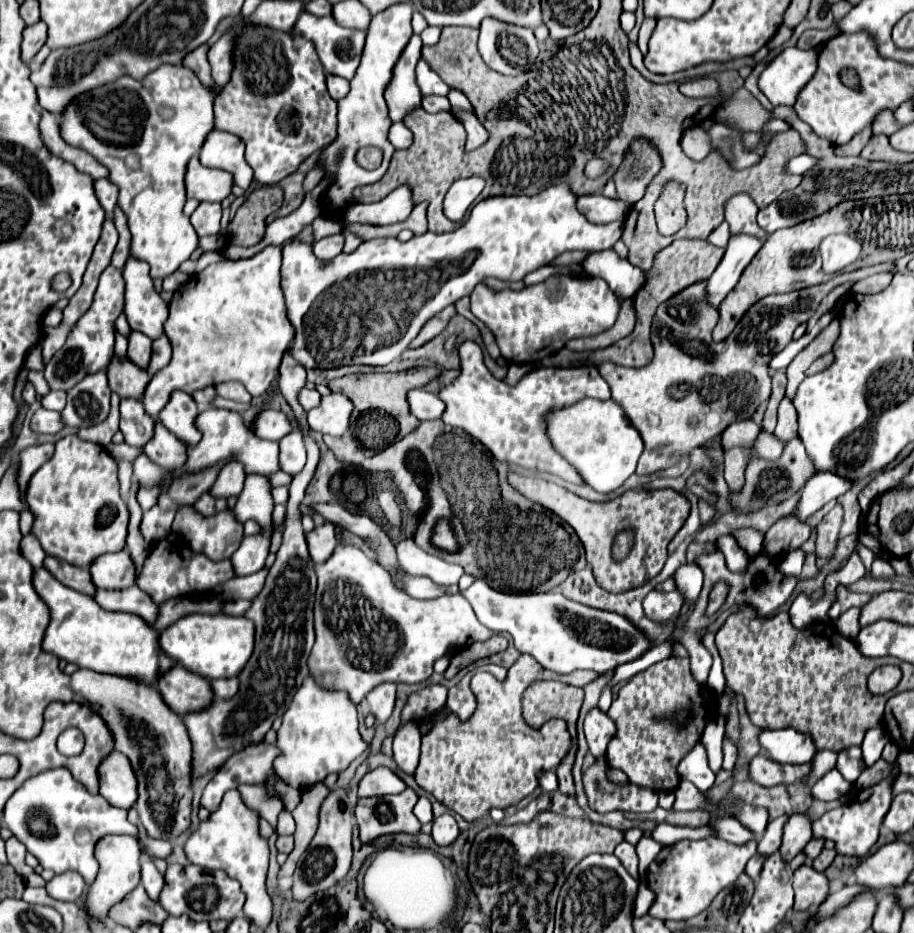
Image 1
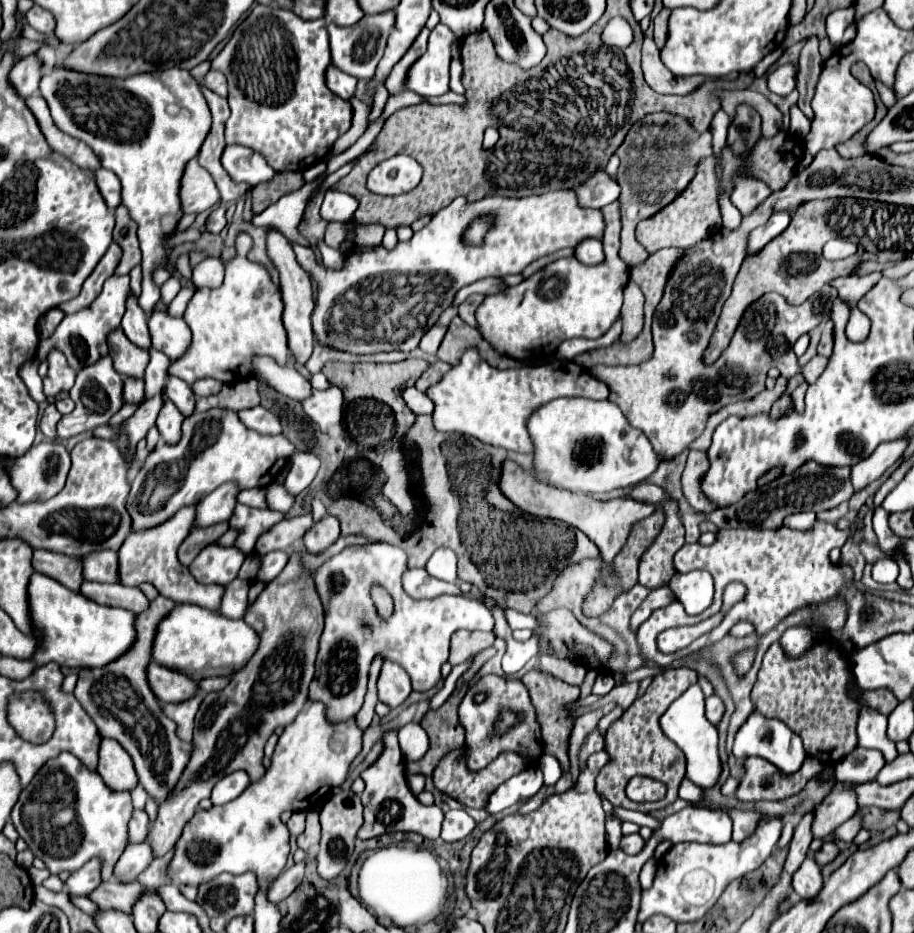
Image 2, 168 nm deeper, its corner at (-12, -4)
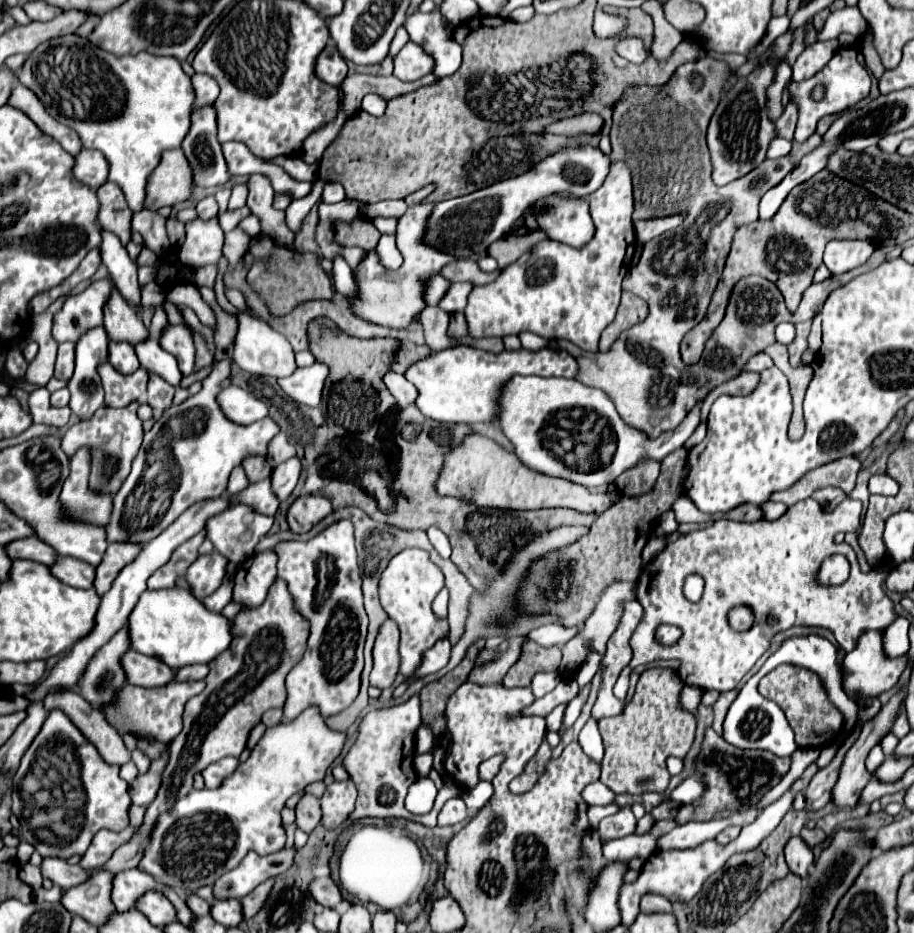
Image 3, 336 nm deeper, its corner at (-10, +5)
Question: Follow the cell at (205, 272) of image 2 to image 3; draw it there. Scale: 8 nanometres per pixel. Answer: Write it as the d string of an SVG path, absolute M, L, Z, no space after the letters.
M230 289L226 291L226 297L228 301L238 309L238 333L236 333L236 347L234 347L234 361L248 373L254 373L254 375L272 375L272 377L288 377L290 373L294 373L296 369L296 363L294 363L294 351L292 351L292 345L288 343L288 339L274 331L268 323L252 317L248 311L246 311L246 305L244 305L244 297L242 293L238 293L236 289Z

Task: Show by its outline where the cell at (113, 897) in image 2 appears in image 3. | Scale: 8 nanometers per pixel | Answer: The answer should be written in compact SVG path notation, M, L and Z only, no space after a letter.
M46 857L42 861L40 869L46 879L50 879L54 885L58 885L62 889L74 887L90 877L90 873L86 869L82 869L80 865L70 865L66 859L56 859L56 857Z

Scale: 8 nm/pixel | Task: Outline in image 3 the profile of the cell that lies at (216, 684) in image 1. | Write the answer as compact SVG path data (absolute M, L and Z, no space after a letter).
M188 665L174 673L174 681L196 681L208 675L208 665Z

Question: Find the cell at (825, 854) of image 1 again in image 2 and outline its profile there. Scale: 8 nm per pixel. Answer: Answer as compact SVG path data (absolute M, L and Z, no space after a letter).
M824 842L824 844L822 844L822 850L816 852L814 858L816 858L816 862L818 862L820 866L826 866L826 864L830 864L838 854L840 854L840 848L838 848L834 842Z

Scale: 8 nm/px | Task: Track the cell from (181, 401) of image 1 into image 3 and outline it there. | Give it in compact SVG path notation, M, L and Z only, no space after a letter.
M150 339L148 341L142 341L138 343L136 347L136 355L138 355L138 361L144 369L150 369L154 373L158 373L162 379L166 379L170 385L178 387L180 379L182 379L182 373L174 361L174 357L170 353L166 353L160 343L156 339Z

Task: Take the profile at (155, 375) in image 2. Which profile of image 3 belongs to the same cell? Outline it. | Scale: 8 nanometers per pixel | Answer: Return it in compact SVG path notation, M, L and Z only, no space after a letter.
M104 361L104 365L98 365L98 375L104 387L104 403L108 407L126 407L136 397L146 395L148 373L142 367L136 369L132 375L124 375L118 373L108 361Z

